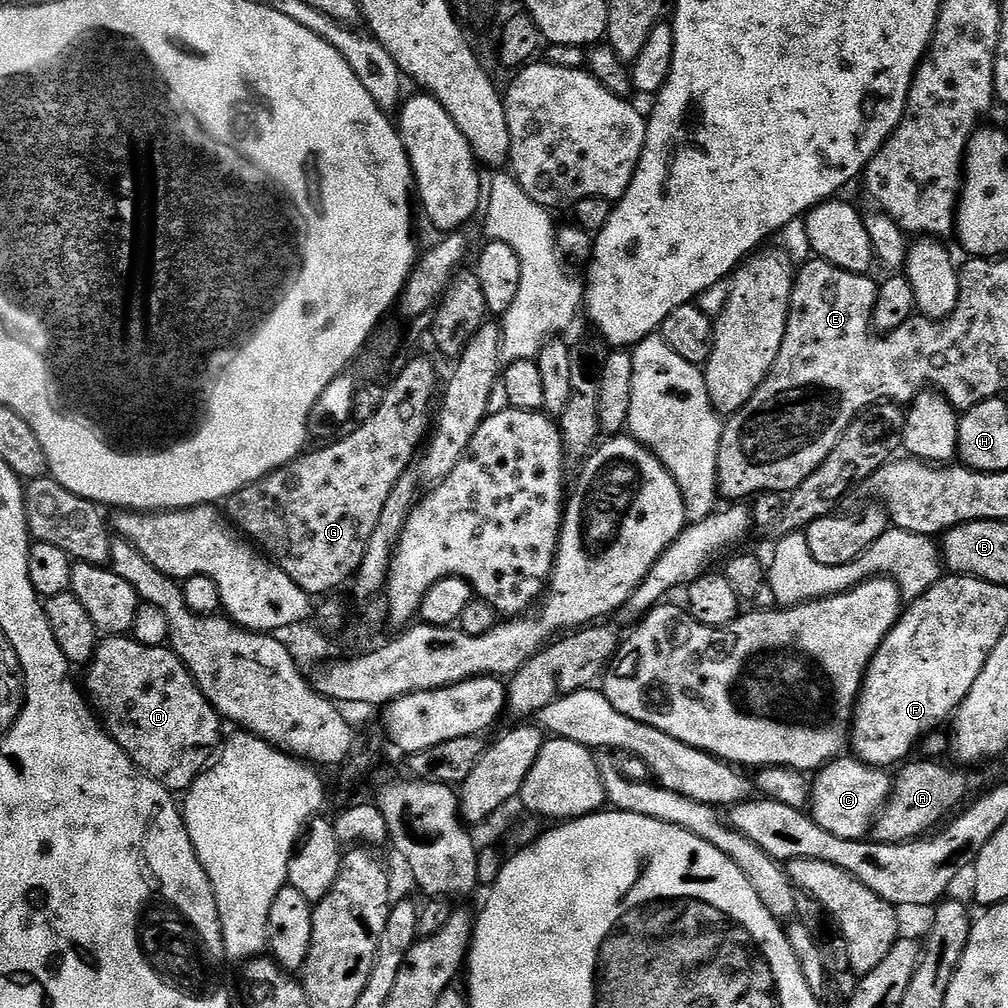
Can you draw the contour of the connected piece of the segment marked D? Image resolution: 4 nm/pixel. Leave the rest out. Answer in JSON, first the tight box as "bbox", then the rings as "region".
{"bbox":[86,634,222,794],"region":[[[128,634],[108,636],[107,638],[101,639],[100,643],[97,644],[96,653],[91,664],[87,665],[86,672],[88,672],[86,696],[100,723],[104,725],[104,731],[114,738],[114,742],[118,742],[118,746],[122,746],[124,753],[135,762],[140,771],[145,772],[150,778],[157,780],[163,788],[168,789],[173,794],[187,793],[188,789],[192,787],[192,784],[199,776],[203,772],[208,771],[210,765],[213,763],[214,757],[217,755],[218,749],[221,747],[222,735],[220,736],[220,724],[222,725],[222,717],[202,694],[202,690],[196,685],[194,678],[188,673],[188,668],[176,657],[176,653],[172,651],[171,647],[155,648],[154,646],[142,646]]]}

